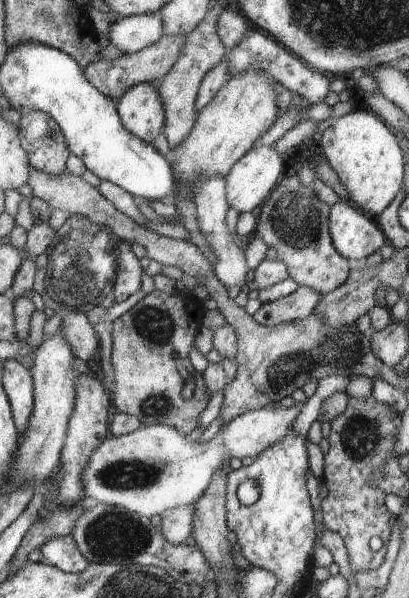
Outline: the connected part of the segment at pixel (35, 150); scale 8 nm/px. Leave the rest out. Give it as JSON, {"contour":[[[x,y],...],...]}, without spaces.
{"contour":[[[32,110],[16,127],[23,149],[29,154],[30,165],[48,174],[67,171],[65,162],[70,154],[65,134],[49,114]]]}

